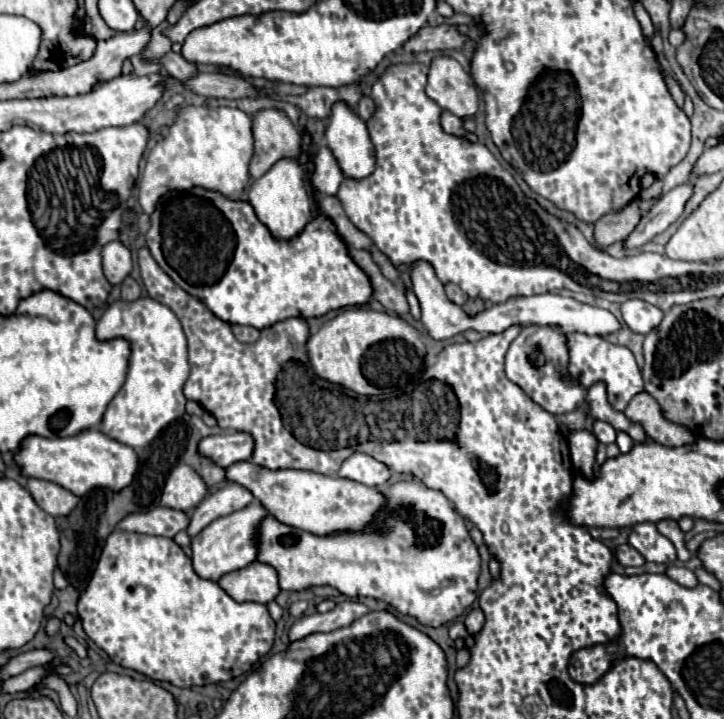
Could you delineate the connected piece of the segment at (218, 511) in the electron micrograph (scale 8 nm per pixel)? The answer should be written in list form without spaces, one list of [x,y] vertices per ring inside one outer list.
[[[235,482],[225,484],[223,488],[211,492],[211,494],[195,508],[195,512],[193,512],[193,516],[191,516],[189,530],[187,530],[189,536],[199,534],[199,532],[201,532],[207,524],[211,524],[213,520],[217,520],[217,518],[221,518],[221,516],[227,516],[227,514],[231,514],[231,512],[235,512],[235,510],[241,510],[241,508],[245,508],[247,504],[251,504],[253,500],[255,500],[255,496],[253,496],[247,488],[243,488],[243,486],[235,484]]]

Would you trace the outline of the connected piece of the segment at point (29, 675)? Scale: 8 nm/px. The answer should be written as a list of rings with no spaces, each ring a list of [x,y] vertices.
[[[29,668],[29,670],[25,670],[23,674],[5,680],[5,682],[3,682],[3,692],[5,692],[5,694],[25,692],[25,690],[29,690],[31,686],[35,686],[43,676],[45,676],[45,670],[43,670],[43,668]]]

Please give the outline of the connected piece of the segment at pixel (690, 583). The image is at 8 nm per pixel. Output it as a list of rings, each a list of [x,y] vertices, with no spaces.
[[[669,566],[667,568],[667,576],[671,580],[675,580],[677,584],[685,586],[685,588],[695,588],[697,586],[697,576],[685,566]]]

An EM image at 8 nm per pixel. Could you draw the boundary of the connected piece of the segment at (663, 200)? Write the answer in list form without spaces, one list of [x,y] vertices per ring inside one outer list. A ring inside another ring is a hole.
[[[689,182],[679,184],[677,188],[663,194],[651,206],[651,210],[645,214],[645,218],[641,218],[637,230],[633,230],[633,234],[625,240],[627,248],[639,248],[645,242],[649,242],[653,236],[665,232],[673,222],[679,220],[679,216],[683,214],[683,208],[691,196],[693,196],[693,184],[689,184]]]

